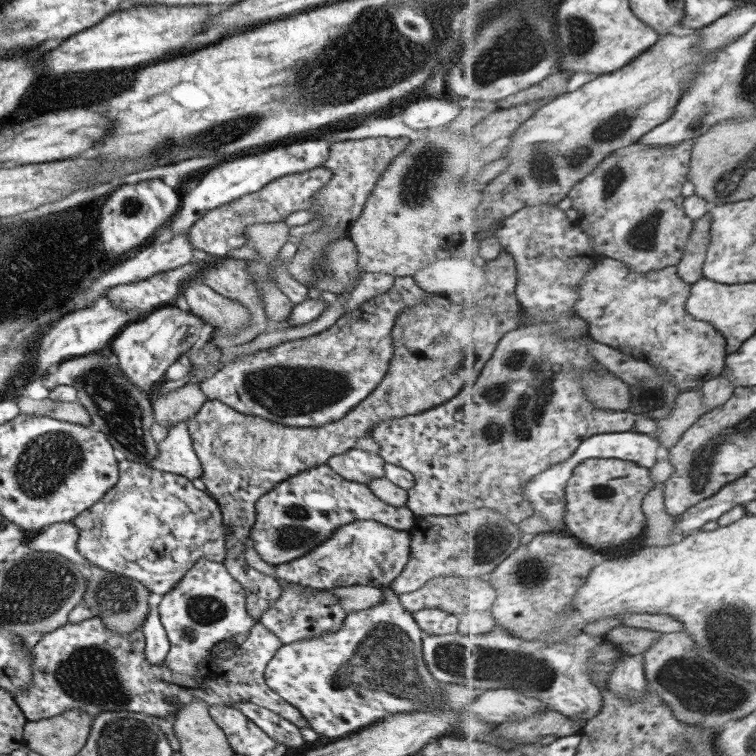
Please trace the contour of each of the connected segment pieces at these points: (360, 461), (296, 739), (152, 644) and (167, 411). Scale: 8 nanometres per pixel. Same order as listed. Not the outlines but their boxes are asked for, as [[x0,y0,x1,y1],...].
[[327,447,385,485],[234,702,306,750],[142,593,171,664],[152,383,207,427]]

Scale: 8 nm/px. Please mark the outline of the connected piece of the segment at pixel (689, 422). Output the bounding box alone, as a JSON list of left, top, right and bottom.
[655,388,708,450]

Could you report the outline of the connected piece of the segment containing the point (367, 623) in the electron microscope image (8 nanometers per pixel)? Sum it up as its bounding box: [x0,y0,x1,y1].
[264,585,448,740]

